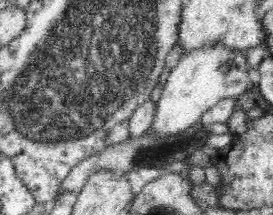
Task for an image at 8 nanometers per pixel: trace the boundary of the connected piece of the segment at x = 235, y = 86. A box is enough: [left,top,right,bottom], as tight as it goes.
[145,47,253,139]

